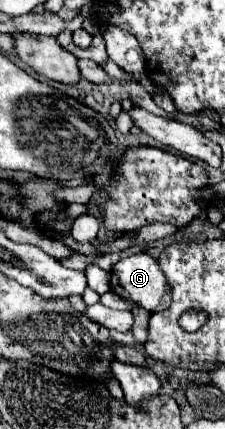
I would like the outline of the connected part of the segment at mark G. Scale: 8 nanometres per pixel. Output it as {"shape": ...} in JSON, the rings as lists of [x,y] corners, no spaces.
{"shape":[[[136,253],[120,259],[110,271],[110,289],[152,313],[164,311],[170,305],[166,293],[166,277],[158,267],[158,261],[148,253]]]}

